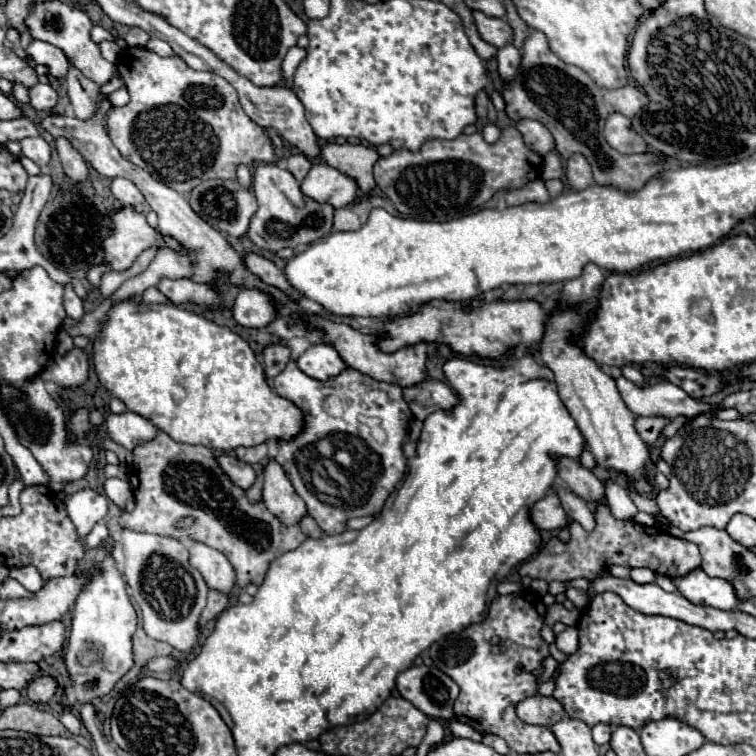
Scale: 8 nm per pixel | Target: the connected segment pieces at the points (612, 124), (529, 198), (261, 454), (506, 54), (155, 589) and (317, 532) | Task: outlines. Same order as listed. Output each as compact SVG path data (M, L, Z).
M612 113L606 119L604 135L610 147L614 147L618 153L646 153L648 145L646 141L632 129L632 121L624 117L622 113Z
M536 179L534 183L528 183L526 187L518 191L508 191L506 193L508 205L522 205L522 203L548 203L550 195L544 187L542 179Z
M260 443L260 445L254 445L254 447L238 447L236 449L236 455L240 461L244 463L250 463L250 465L260 465L268 459L266 455L266 443Z
M512 43L498 49L496 61L498 61L498 71L500 71L500 77L504 83L510 83L510 79L514 77L514 71L518 71L520 59L522 59L520 51Z
M122 529L118 535L118 545L124 553L124 577L130 587L132 597L142 609L146 635L170 643L178 651L190 651L200 635L198 619L206 607L208 587L190 567L188 549L178 539L138 533L132 529Z
M306 515L306 517L302 517L300 519L300 523L298 523L300 527L302 527L302 531L308 535L308 537L314 537L314 539L318 539L318 537L322 537L322 529L318 527L318 523L310 517L310 515Z

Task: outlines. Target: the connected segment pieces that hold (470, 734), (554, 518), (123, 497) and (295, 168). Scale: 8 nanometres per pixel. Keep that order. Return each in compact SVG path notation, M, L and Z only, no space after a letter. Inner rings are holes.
M452 721L452 723L448 723L448 727L450 727L450 731L454 733L454 737L472 739L472 741L480 741L480 739L482 739L482 735L480 735L476 729L472 729L470 725L464 725L464 723L460 723L460 721Z
M550 491L550 495L540 499L532 507L532 521L538 529L544 529L544 531L568 527L568 515L564 513L564 509L560 505L560 497L556 495L556 491Z
M106 479L104 491L106 491L106 497L118 509L124 509L126 503L132 499L132 487L130 487L128 481L122 481L122 479Z
M298 153L298 155L290 155L290 157L284 161L284 167L286 167L298 181L304 181L306 173L308 173L310 167L312 167L312 161L310 161L306 155Z

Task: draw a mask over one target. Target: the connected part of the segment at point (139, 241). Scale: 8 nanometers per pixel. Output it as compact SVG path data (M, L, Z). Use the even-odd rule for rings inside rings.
M130 207L120 209L114 215L114 231L112 231L110 239L106 239L106 243L104 243L106 265L92 267L88 271L88 281L92 285L98 285L100 277L108 269L124 271L136 261L136 257L144 249L148 249L152 245L162 247L162 243L170 243L170 239L162 239L158 229L152 229L146 223L144 213L138 213L138 211L130 209Z

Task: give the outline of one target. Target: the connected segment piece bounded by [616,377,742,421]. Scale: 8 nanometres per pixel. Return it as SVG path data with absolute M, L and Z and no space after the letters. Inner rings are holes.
M620 377L616 379L618 383L618 391L624 399L624 403L628 405L628 409L634 413L634 415L640 415L640 417L650 417L650 415L662 415L662 417L668 417L668 419L674 419L676 415L686 415L686 417L696 417L696 415L702 415L702 413L708 413L708 415L716 415L720 419L742 419L742 415L732 409L732 407L722 407L720 403L718 405L710 405L710 403L704 403L704 401L698 401L698 399L692 399L686 391L682 391L678 385L674 383L660 383L660 385L654 385L654 387L636 387L634 383L630 383L628 379Z

